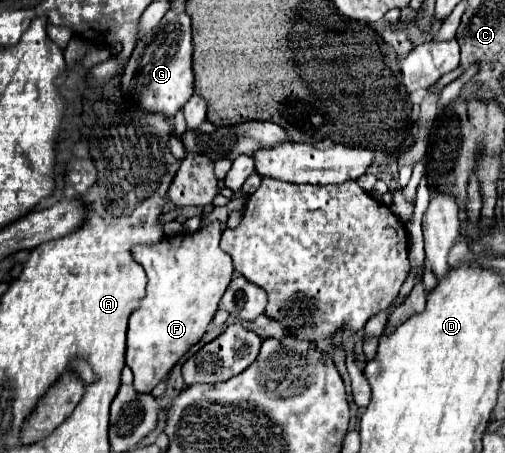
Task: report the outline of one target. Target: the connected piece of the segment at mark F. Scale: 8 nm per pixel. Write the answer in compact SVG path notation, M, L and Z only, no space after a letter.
M212 222L192 234L182 232L176 236L166 236L150 246L134 246L132 258L144 268L148 276L146 296L140 300L140 306L130 314L128 344L126 344L126 364L134 372L134 388L138 392L150 392L172 370L172 366L188 352L188 348L204 336L206 326L212 322L218 310L218 302L234 276L232 258L226 252L222 252L220 236L222 236L220 222Z

